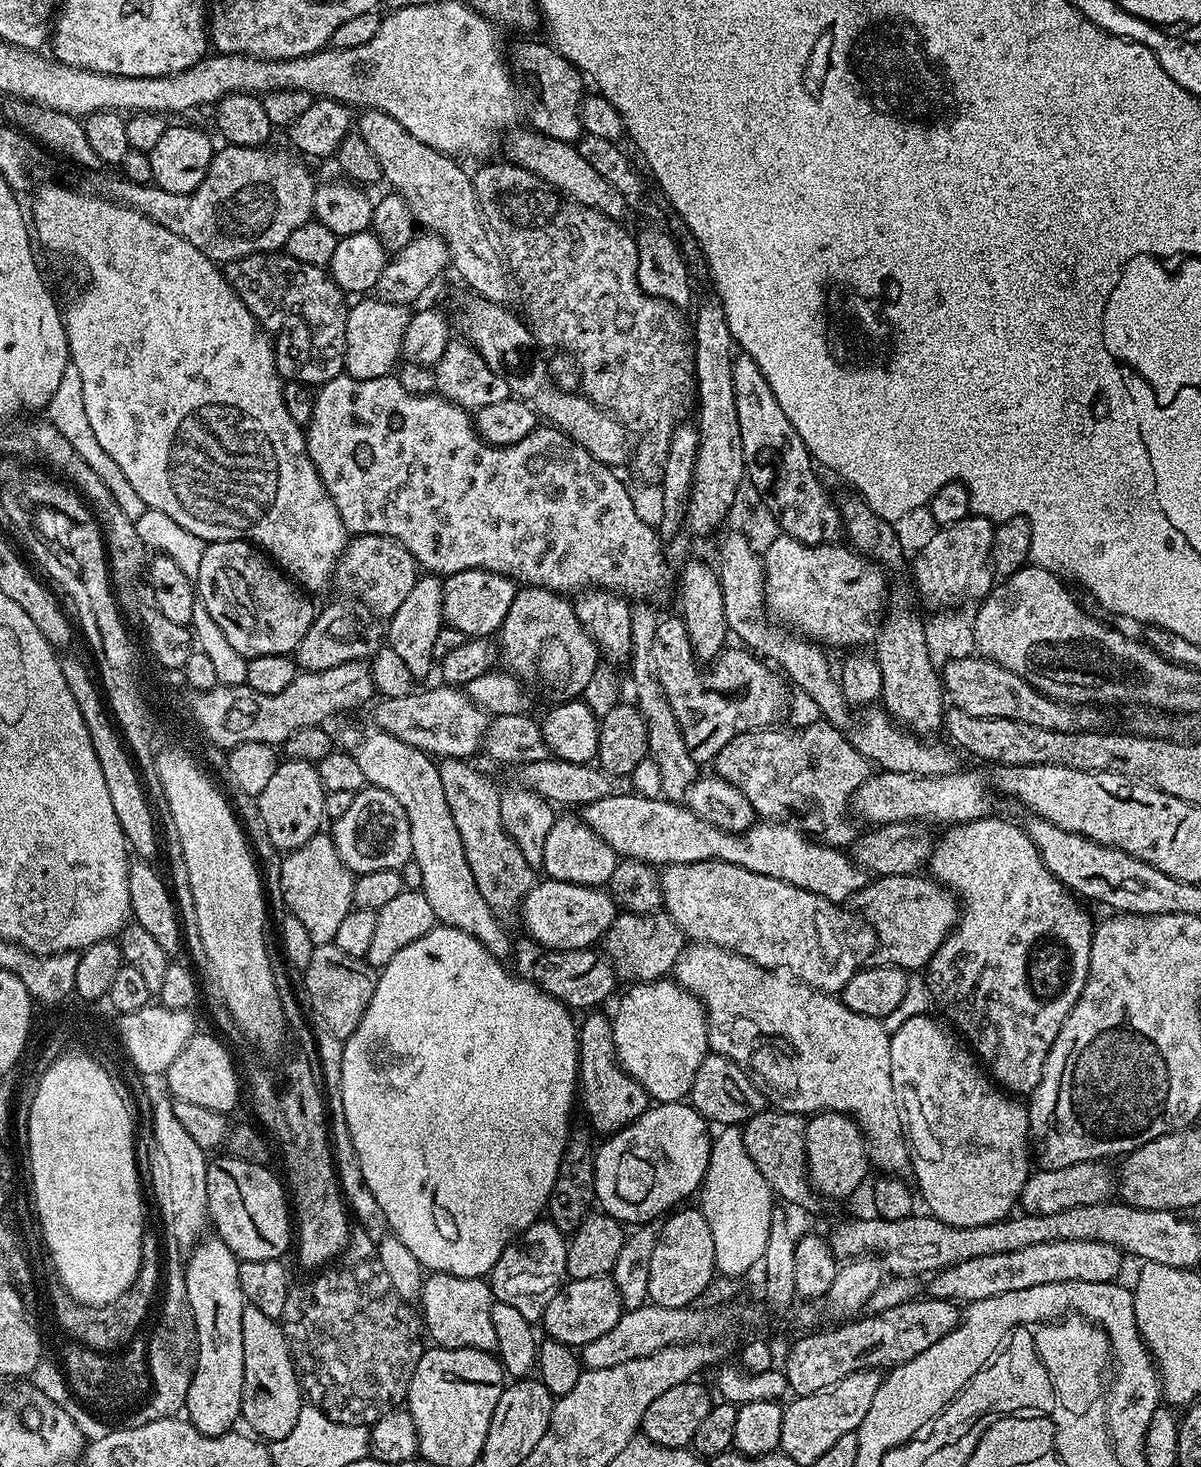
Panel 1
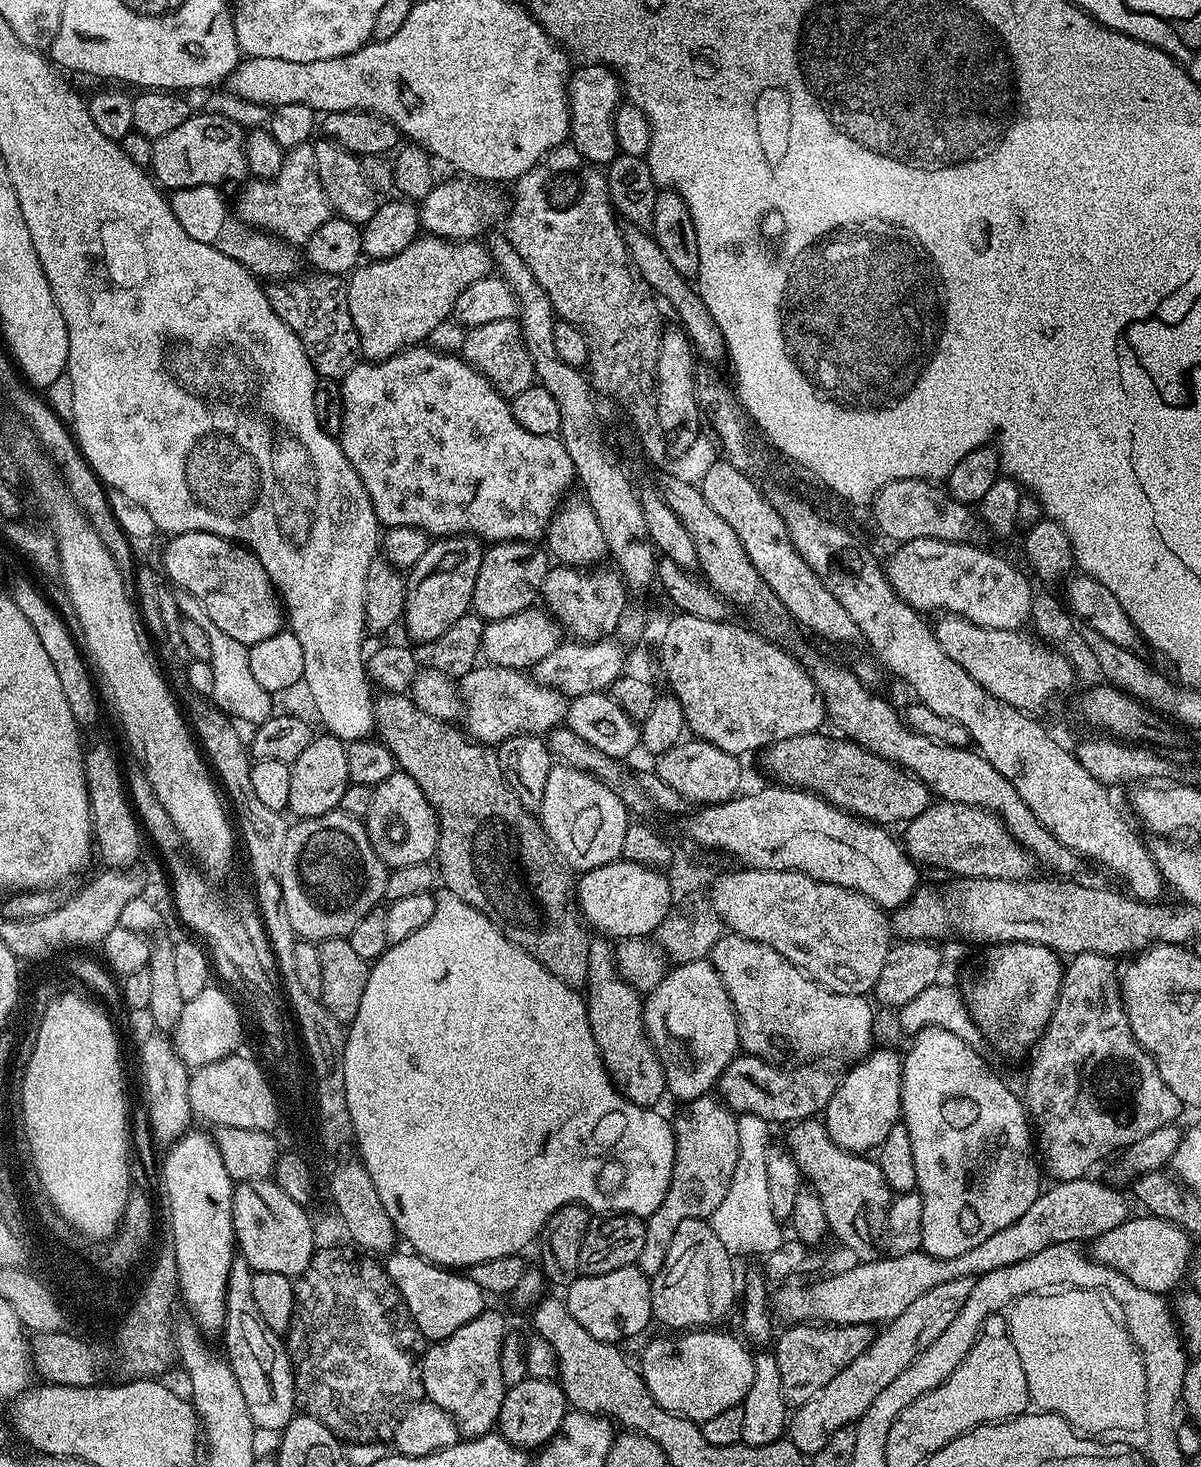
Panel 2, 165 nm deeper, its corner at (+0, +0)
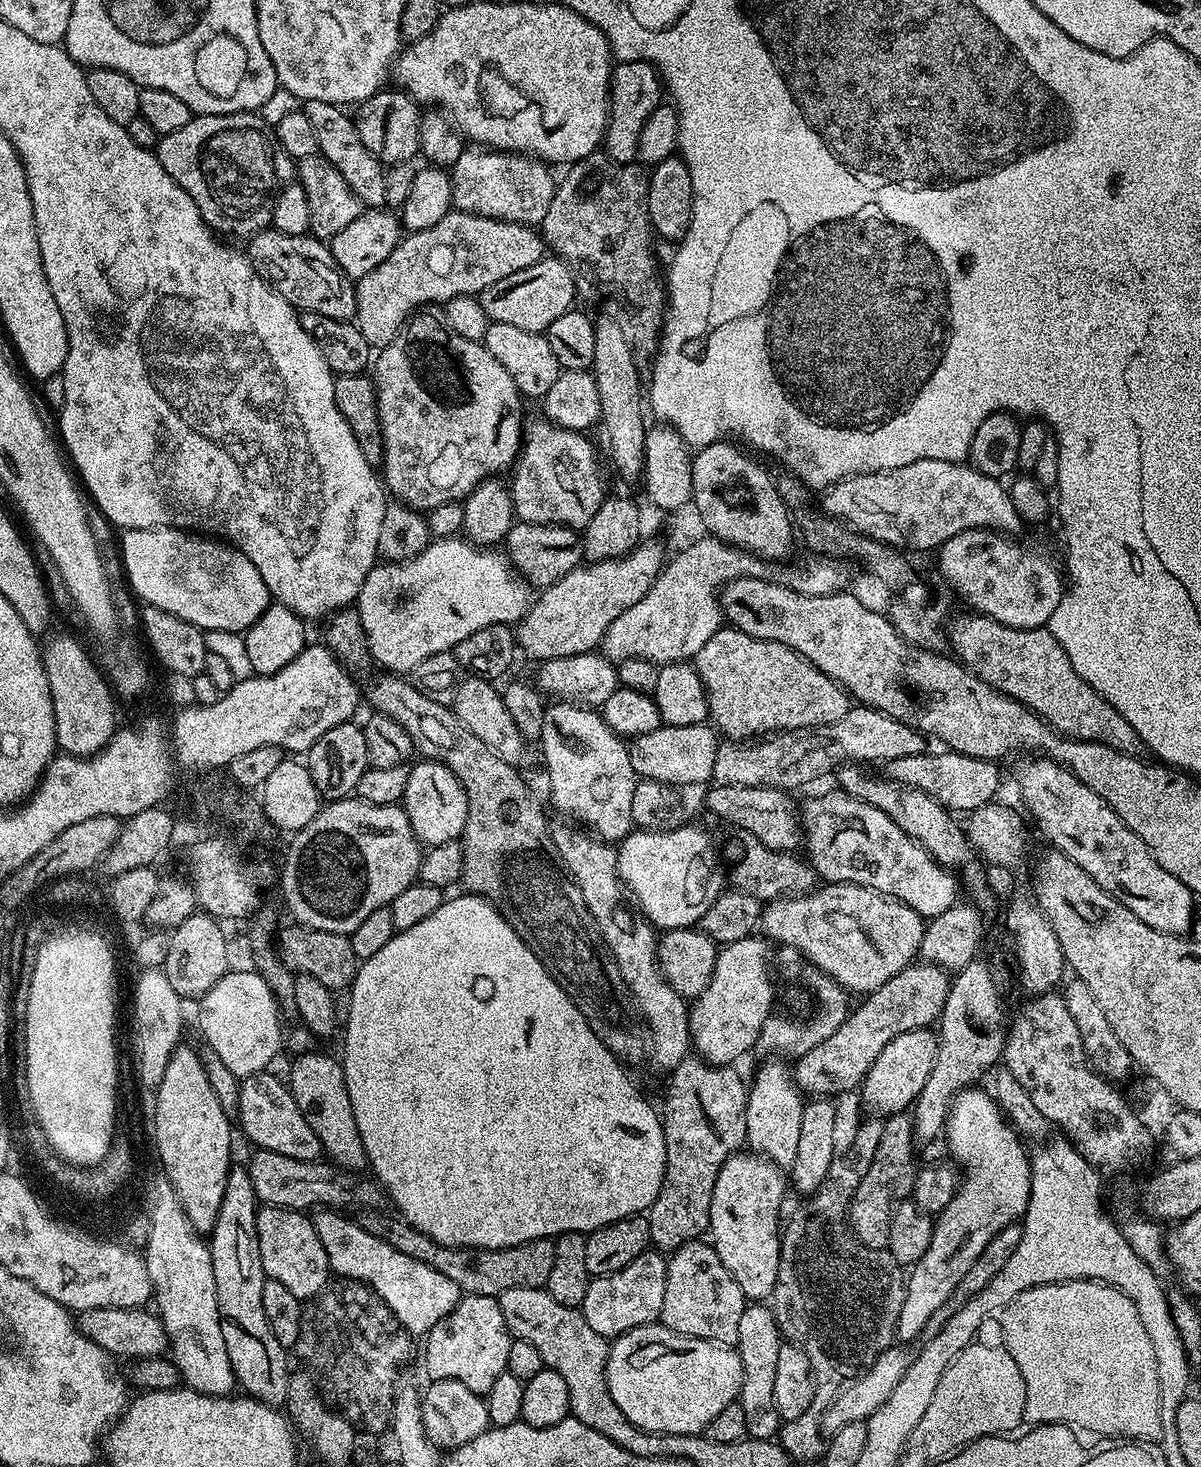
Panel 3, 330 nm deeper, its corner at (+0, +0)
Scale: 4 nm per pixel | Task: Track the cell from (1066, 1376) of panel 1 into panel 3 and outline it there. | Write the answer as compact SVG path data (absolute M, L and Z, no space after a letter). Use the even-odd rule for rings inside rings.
M1063 1280L1061 1284L1043 1284L1018 1294L1018 1298L1011 1300L1002 1309L998 1319L1002 1326L1006 1350L1010 1354L1010 1358L1014 1358L1018 1371L1022 1373L1022 1382L1026 1382L1025 1417L1058 1418L1058 1423L1072 1434L1073 1439L1075 1432L1080 1430L1080 1426L1090 1426L1098 1432L1114 1432L1112 1442L1115 1444L1121 1444L1121 1441L1128 1441L1128 1444L1134 1442L1160 1444L1163 1414L1158 1394L1158 1380L1154 1380L1154 1378L1158 1378L1158 1362L1154 1358L1154 1346L1150 1342L1150 1334L1146 1334L1146 1326L1142 1326L1142 1322L1138 1318L1138 1310L1134 1306L1134 1302L1130 1302L1130 1298L1126 1298L1126 1294L1122 1294L1118 1289L1111 1288L1108 1284L1102 1284L1098 1280ZM1114 1376L1154 1376L1154 1378L1152 1380L1150 1378L1128 1378L1128 1382L1122 1382L1122 1378L1120 1378L1120 1382L1114 1382Z

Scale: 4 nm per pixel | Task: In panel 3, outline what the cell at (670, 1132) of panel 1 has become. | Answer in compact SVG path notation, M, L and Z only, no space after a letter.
M469 895L467 899L461 900L458 896L454 897L453 900L452 897L445 899L442 907L434 910L434 914L430 914L430 918L418 922L418 926L410 926L410 930L397 932L395 936L390 938L390 942L386 942L386 946L382 946L382 950L378 950L378 954L374 954L374 958L363 961L357 967L356 976L352 979L350 985L352 1000L346 1019L348 1029L344 1032L342 1063L346 1090L349 1091L350 1105L354 1110L354 1119L357 1122L358 1130L362 1132L362 1146L365 1147L367 1167L380 1172L381 1178L388 1180L389 1186L392 1187L388 1196L396 1203L397 1209L395 1208L395 1211L403 1219L418 1230L422 1230L422 1234L437 1240L439 1244L449 1244L459 1248L509 1248L531 1240L555 1238L567 1232L587 1234L593 1232L595 1228L601 1228L610 1222L618 1222L627 1216L647 1213L648 1209L652 1207L654 1198L658 1198L660 1193L662 1165L666 1162L666 1142L662 1138L661 1117L659 1115L652 1116L651 1106L644 1101L644 1096L636 1089L635 1082L624 1073L626 1071L625 1065L617 1060L612 1051L600 1041L598 1034L594 1034L594 1030L590 1030L586 1018L578 1010L578 1006L574 1006L574 1002L568 997L566 990L562 990L562 986L558 986L558 982L544 969L544 963L524 945L522 938L518 938L518 934L508 925L506 918L502 918L499 910L489 900L483 900L480 896Z

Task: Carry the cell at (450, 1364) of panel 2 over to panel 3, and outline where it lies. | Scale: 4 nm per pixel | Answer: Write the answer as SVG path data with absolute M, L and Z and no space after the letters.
M464 1294L454 1310L426 1333L424 1368L432 1380L466 1382L466 1387L474 1390L474 1394L487 1397L495 1389L492 1387L499 1382L500 1375L507 1373L513 1339L506 1318L502 1318L497 1297Z

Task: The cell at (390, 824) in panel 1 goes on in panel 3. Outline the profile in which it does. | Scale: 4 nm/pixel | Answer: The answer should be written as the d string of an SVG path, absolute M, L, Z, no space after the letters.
M417 759L408 770L402 807L421 845L431 846L463 837L468 809L466 790L445 764L436 760Z

